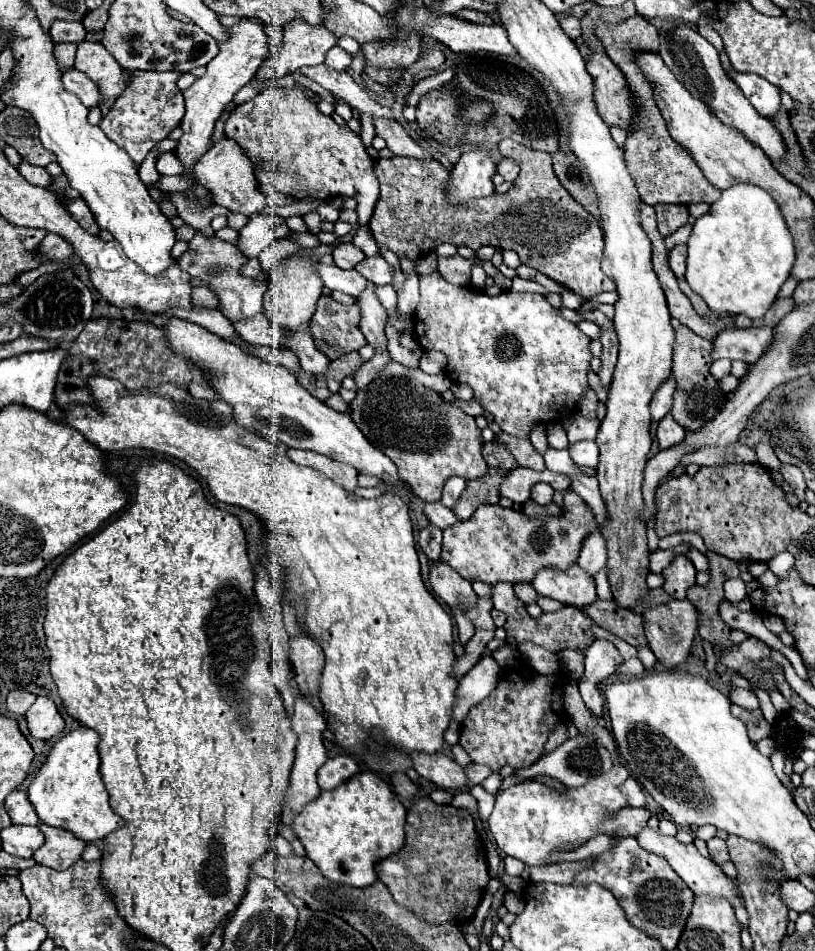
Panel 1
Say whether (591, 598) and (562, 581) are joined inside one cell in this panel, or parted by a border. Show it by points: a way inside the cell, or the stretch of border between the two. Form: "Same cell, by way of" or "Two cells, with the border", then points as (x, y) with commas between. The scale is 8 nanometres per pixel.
Same cell, by way of (576, 590)

